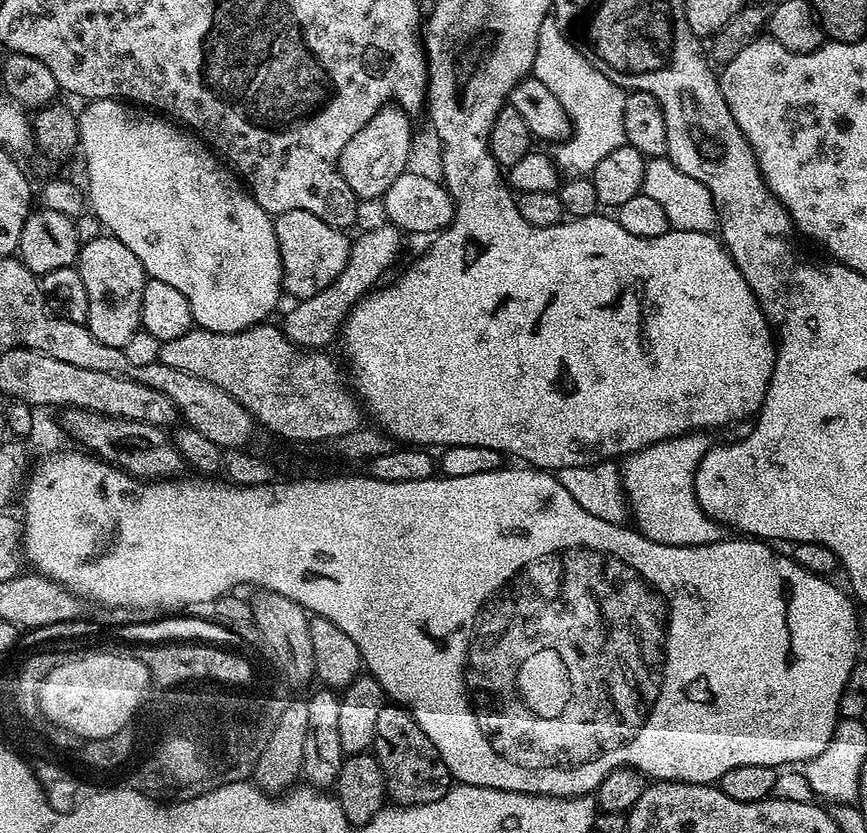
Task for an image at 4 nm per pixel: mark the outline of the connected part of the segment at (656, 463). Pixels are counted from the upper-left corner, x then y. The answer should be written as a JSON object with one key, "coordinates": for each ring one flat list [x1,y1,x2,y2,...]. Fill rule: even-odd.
{"coordinates":[[703,431,685,432,683,436,675,436,633,452,623,461,622,481,627,507,630,509,631,519,636,519,635,527,646,538,674,546,713,544,714,541,721,539,721,525,704,513,696,497,696,468,710,447,710,441,704,436,707,435]]}

